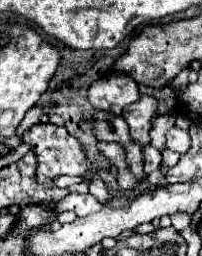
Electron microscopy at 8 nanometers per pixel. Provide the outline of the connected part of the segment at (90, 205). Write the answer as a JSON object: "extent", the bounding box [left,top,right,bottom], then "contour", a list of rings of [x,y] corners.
{"extent":[57,194,101,216],"contour":[[[69,194],[57,204],[57,212],[63,210],[73,210],[77,216],[87,216],[93,214],[101,208],[101,204],[91,196],[91,194]]]}

